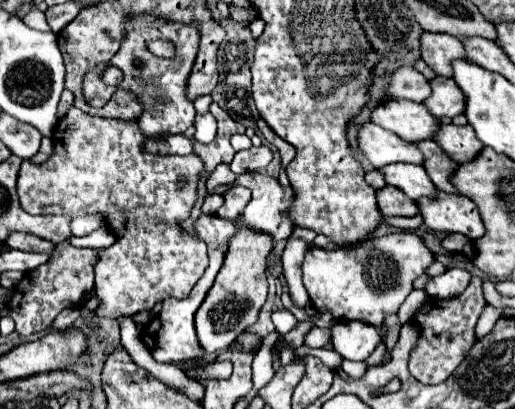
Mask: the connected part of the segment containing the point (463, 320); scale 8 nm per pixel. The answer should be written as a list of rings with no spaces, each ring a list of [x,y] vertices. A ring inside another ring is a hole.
[[[472,277],[468,289],[460,297],[454,297],[454,299],[430,297],[414,317],[422,327],[422,337],[420,337],[420,363],[410,363],[408,365],[410,373],[422,383],[440,383],[448,379],[464,359],[464,353],[468,353],[472,341],[476,339],[474,325],[482,315],[484,307],[486,307],[486,301],[482,297],[480,277]]]

